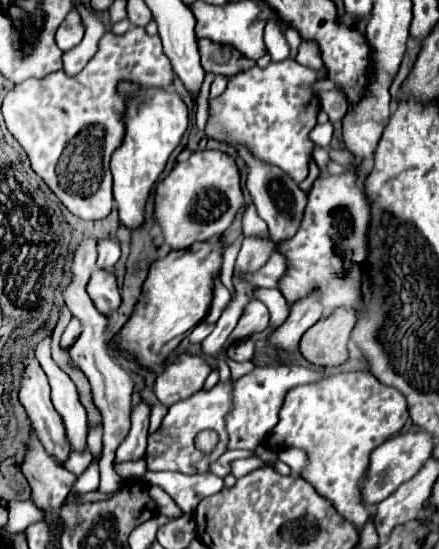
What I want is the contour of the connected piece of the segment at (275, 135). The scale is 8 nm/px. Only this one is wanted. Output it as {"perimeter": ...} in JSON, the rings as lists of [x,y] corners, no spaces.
{"perimeter":[[[295,60],[271,62],[267,68],[253,66],[231,78],[225,92],[209,100],[209,120],[205,134],[221,142],[245,144],[257,158],[279,166],[299,184],[307,178],[309,158],[314,144],[309,139],[311,128],[315,126],[315,112],[319,108],[319,98],[311,90],[311,84],[327,78],[327,72],[319,74],[311,68],[299,66]]]}

